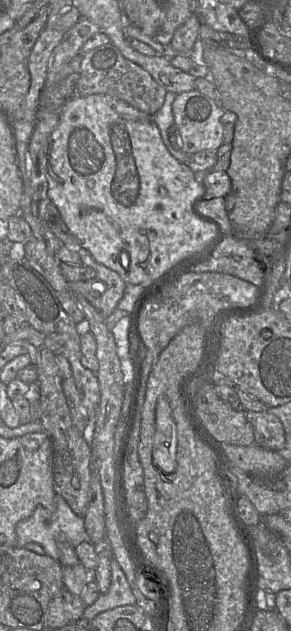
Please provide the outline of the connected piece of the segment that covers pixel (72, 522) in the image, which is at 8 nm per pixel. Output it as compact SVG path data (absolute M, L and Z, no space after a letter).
M55 496L56 510L52 513L38 505L34 512L16 525L17 546L38 543L46 555L58 560L60 550L58 543L69 543L72 547L82 542L91 542L85 530L84 517L75 514L66 500Z

